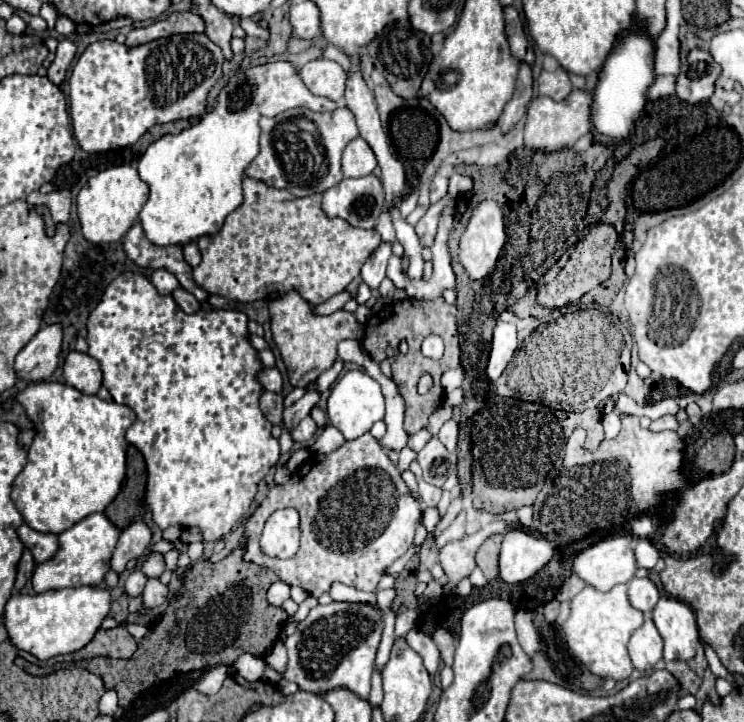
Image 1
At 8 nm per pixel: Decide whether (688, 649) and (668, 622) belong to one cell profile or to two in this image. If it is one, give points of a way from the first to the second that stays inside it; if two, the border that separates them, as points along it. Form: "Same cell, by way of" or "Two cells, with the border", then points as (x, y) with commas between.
Same cell, by way of (664, 626)

